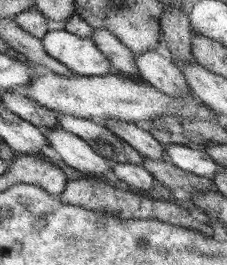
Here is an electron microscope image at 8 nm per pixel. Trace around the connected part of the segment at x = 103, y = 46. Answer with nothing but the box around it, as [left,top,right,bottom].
[91,29,141,79]

